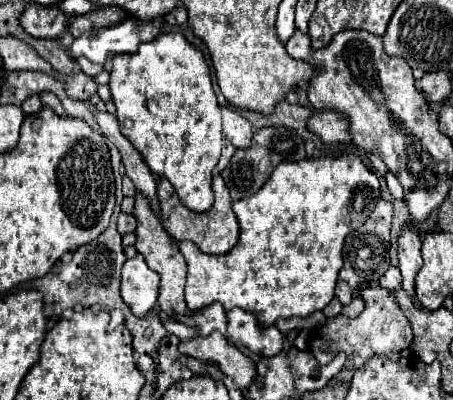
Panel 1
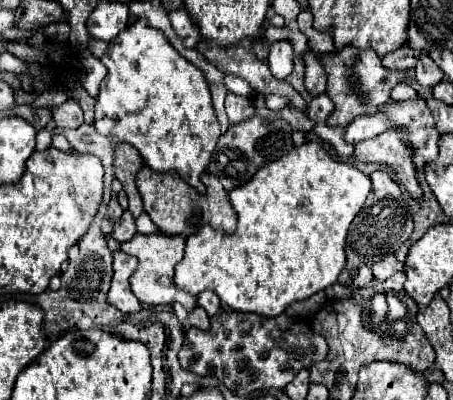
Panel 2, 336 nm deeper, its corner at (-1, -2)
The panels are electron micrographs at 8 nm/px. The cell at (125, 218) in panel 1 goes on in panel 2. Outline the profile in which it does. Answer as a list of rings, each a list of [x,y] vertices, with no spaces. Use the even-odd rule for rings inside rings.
[[[126,210],[124,214],[122,214],[122,218],[114,224],[114,230],[112,230],[112,238],[116,238],[118,242],[126,242],[126,240],[130,240],[132,236],[136,234],[136,224],[134,224],[134,216]]]

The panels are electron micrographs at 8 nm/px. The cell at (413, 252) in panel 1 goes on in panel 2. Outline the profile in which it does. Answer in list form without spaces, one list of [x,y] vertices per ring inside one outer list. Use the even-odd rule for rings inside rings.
[[[386,130],[386,134],[368,138],[364,142],[358,142],[354,146],[354,156],[360,162],[374,162],[374,164],[386,164],[396,180],[408,190],[408,194],[422,202],[424,194],[416,180],[416,170],[412,164],[410,150],[400,142],[400,134],[394,130]]]

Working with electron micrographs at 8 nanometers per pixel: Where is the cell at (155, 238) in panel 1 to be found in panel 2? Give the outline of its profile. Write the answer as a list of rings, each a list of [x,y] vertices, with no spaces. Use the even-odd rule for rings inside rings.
[[[116,144],[114,170],[116,170],[116,178],[124,186],[124,192],[128,196],[128,210],[132,212],[134,218],[138,218],[144,212],[142,198],[140,198],[138,188],[136,188],[136,174],[140,172],[142,166],[144,166],[144,160],[138,154],[138,150],[134,150],[128,144]]]

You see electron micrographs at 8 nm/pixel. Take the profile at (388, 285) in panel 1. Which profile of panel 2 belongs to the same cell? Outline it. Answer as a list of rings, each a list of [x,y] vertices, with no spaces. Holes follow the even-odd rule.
[[[386,256],[382,262],[378,262],[378,264],[374,264],[372,266],[372,272],[374,272],[374,278],[376,280],[386,280],[386,278],[390,278],[394,272],[398,270],[398,260],[396,260],[396,256]]]

